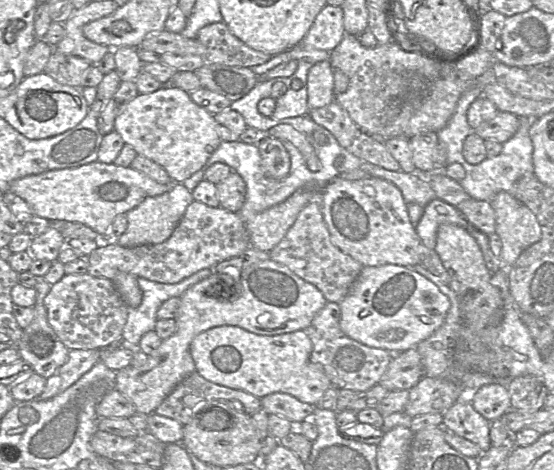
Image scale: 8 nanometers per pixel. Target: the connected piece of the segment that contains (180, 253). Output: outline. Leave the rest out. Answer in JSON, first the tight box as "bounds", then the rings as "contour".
{"bounds":[87,200,249,284],"contour":[[[194,200],[166,241],[136,247],[123,247],[115,242],[98,246],[88,255],[87,273],[112,280],[117,273],[126,272],[154,282],[176,284],[202,269],[213,268],[219,262],[241,257],[249,247],[248,231],[238,213]]]}

